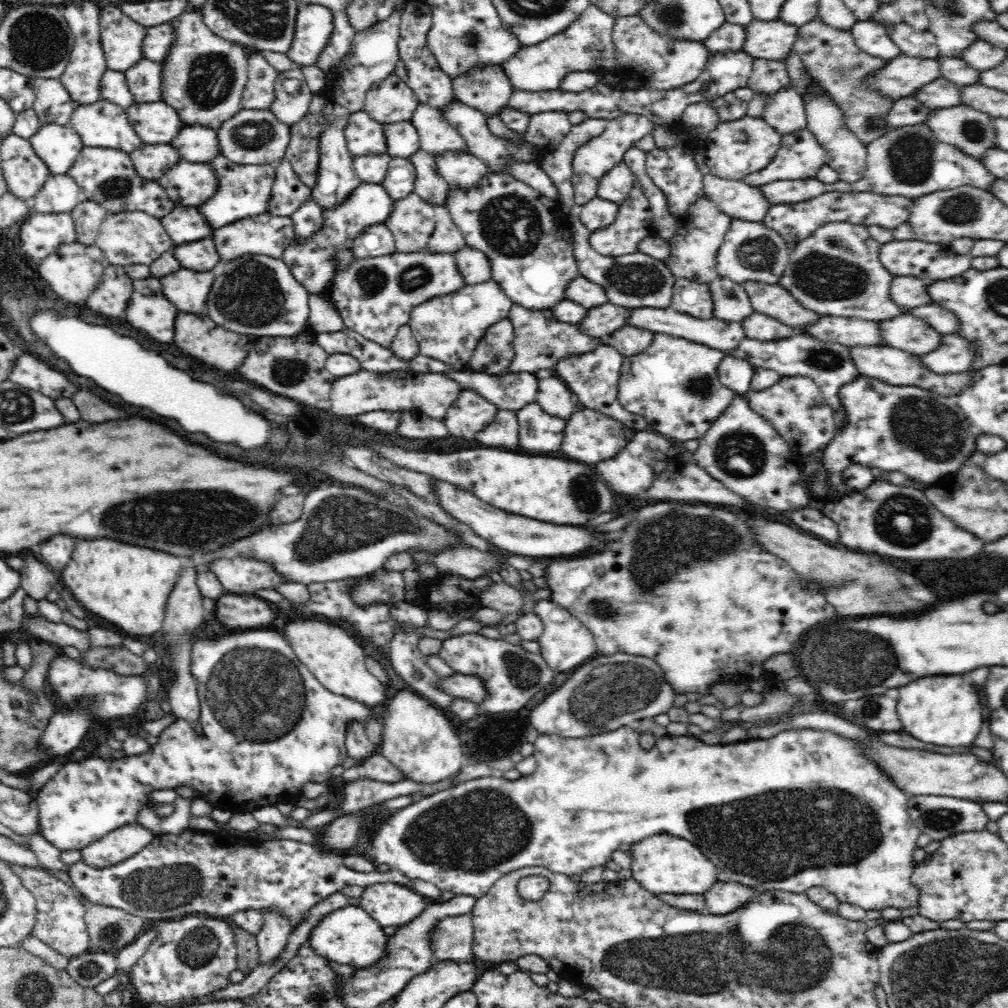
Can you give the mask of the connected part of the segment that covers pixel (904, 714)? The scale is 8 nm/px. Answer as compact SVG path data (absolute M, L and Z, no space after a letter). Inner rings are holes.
M926 676L898 688L898 716L906 734L938 746L970 746L982 726L982 708L970 682L960 676Z

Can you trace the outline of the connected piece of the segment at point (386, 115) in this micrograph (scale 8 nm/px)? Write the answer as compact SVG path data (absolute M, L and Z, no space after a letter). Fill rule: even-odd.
M390 75L370 87L363 110L380 124L394 124L410 121L419 103L400 77Z

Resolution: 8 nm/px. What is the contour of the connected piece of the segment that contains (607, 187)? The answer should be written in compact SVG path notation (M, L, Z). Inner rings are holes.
M622 161L608 172L599 183L597 197L610 200L614 203L622 203L635 184L635 174L630 171L628 165Z

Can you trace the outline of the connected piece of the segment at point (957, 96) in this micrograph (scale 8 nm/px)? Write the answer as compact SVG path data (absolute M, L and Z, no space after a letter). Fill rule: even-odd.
M944 76L924 88L918 88L911 96L916 97L929 109L952 108L962 105L960 87Z

